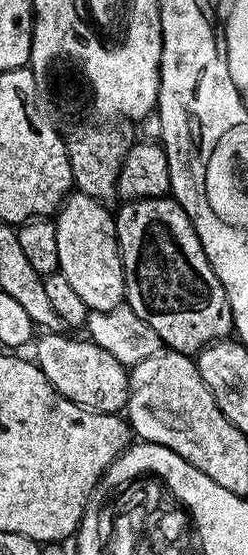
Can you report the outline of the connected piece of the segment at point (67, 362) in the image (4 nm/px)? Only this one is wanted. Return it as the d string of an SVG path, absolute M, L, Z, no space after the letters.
M46 333L43 339L37 340L38 356L36 362L38 368L44 373L44 377L48 377L48 381L55 389L64 397L68 397L68 401L72 401L81 407L87 407L90 411L103 411L105 415L117 415L127 410L130 401L130 376L128 369L120 361L116 361L116 357L112 357L112 353L104 353L104 349L100 349L100 345L82 339L69 339L66 333Z

